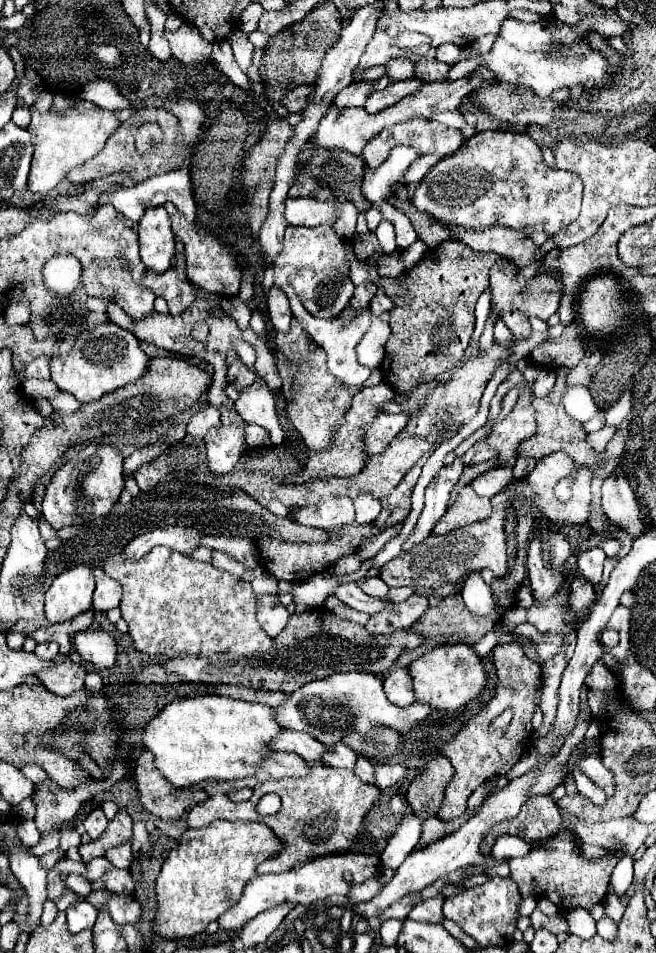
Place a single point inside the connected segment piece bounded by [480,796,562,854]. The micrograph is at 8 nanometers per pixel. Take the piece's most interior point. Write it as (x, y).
(539, 819)

